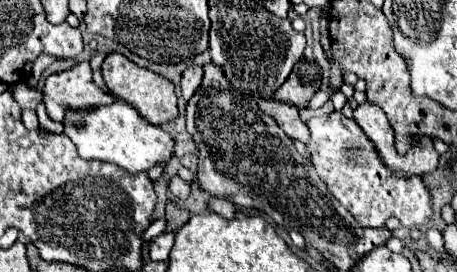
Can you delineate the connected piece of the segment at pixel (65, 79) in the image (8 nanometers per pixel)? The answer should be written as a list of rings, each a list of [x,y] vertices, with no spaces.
[[[89,61],[77,63],[73,69],[49,75],[43,87],[47,113],[55,121],[63,121],[63,107],[91,109],[95,105],[111,105],[111,95],[93,83]]]

